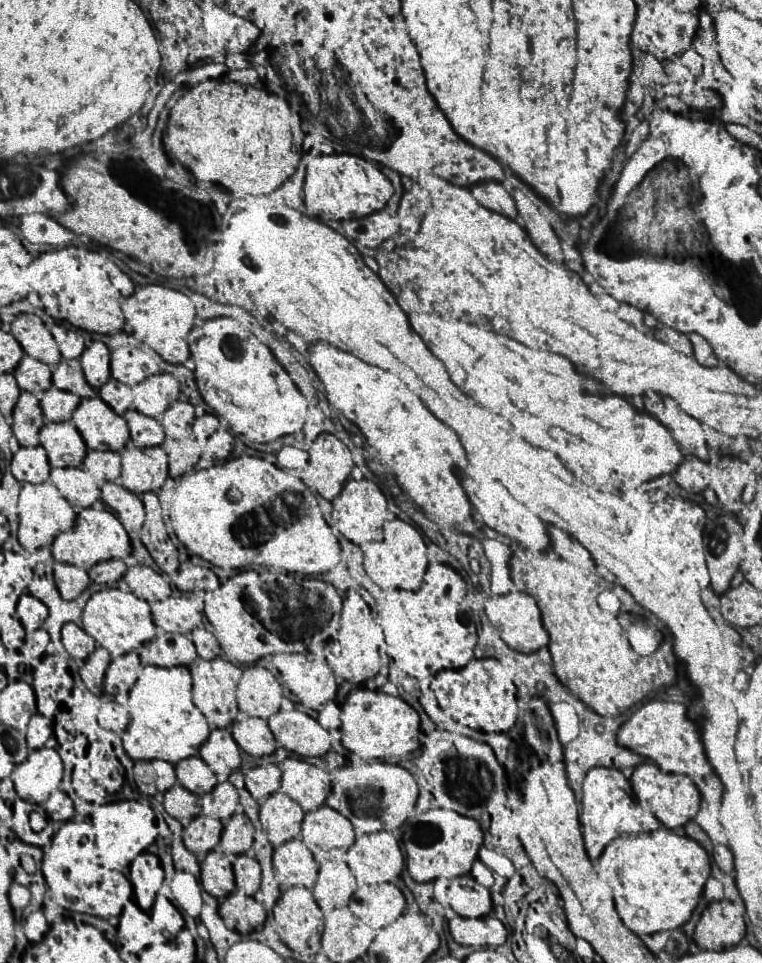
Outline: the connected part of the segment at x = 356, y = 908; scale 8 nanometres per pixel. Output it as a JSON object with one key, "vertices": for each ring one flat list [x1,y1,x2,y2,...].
{"vertices":[[374,884,360,886,352,894,348,908,354,916,362,920,386,926,406,912,406,900,394,884]]}

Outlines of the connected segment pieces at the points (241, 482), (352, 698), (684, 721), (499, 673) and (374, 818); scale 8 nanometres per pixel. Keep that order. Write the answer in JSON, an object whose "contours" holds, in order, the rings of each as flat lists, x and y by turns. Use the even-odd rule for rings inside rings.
{"contours":[[[236,456,224,460,224,464,182,476,180,484,170,492,168,516,174,534,188,550,226,570,242,566,270,566,282,572,320,574,332,570,340,562,340,544,334,530,322,516,318,496,296,474,258,456],[230,490,240,492,240,498,234,502,228,500]],[[356,688,342,704,342,732,344,748,362,758,400,758,418,748,420,714,400,700,382,690]],[[648,700,644,702,620,728,620,744,632,748,644,758,650,758,664,772,680,772,692,778,704,804,708,804,708,792,716,786,718,776,706,758,704,744,694,720,688,718,688,704]],[[496,658,472,660,460,670,442,670,434,676,432,690,438,706,456,722,480,732,508,732,518,718,516,686]],[[382,760,362,762,358,766,344,764,332,782,326,806,344,814,356,834,370,834,378,830,396,830,410,814,418,798,416,778,398,764,388,764]]]}

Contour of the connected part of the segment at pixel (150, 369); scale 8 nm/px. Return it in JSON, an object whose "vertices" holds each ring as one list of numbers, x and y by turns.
{"vertices":[[120,346,112,352,110,372,114,380,134,386,146,380,148,376,160,372,160,366,152,352,144,352,144,350,130,348,130,346]]}

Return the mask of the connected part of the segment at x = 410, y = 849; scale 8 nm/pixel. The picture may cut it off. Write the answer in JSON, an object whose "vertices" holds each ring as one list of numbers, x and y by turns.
{"vertices":[[430,808,404,824,400,846,406,856,406,868,416,882,430,882,436,878,456,878,468,874,478,850,484,842,484,830,478,820,462,816,450,808]]}

